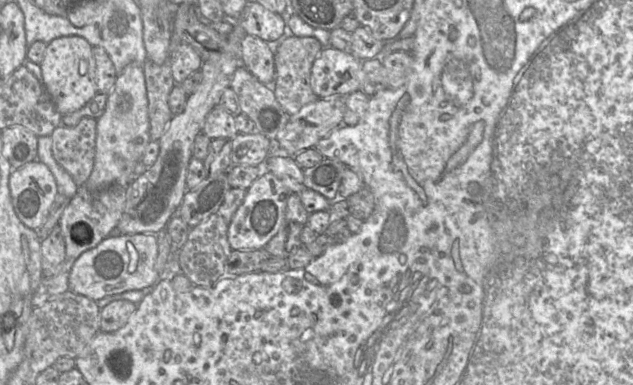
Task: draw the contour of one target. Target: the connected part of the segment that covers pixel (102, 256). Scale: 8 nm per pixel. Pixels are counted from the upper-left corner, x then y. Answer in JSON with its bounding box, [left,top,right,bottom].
[69,234,160,302]

